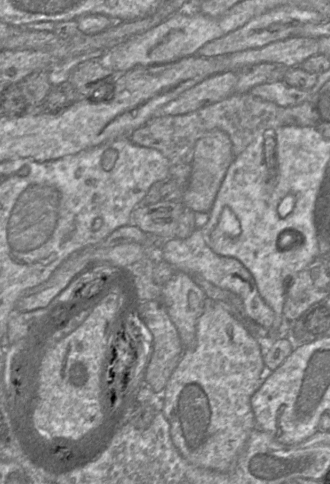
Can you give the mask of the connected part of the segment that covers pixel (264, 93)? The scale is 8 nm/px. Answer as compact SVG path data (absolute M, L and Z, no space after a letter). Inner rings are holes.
M284 80L253 87L250 94L282 107L292 107L309 101L310 91L288 85Z

